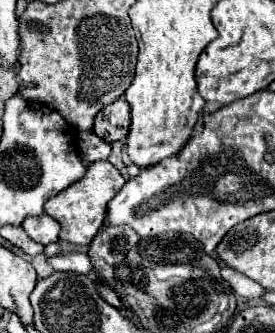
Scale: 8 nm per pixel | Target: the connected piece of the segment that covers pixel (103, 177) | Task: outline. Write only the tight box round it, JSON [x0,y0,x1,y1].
[46,161,126,247]

